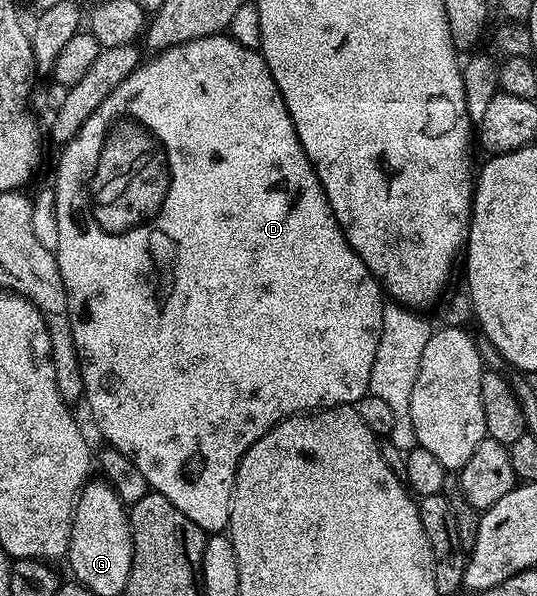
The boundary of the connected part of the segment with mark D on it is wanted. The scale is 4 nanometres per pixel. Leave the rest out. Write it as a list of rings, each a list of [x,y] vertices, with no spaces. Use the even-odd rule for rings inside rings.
[[[217,35],[217,36],[210,36],[210,37],[202,37],[202,38],[194,38],[194,39],[192,39],[192,40],[191,40],[191,41],[188,41],[188,42],[184,42],[184,43],[182,43],[182,44],[176,44],[176,45],[174,45],[174,46],[172,46],[172,47],[171,47],[171,48],[170,48],[170,49],[165,49],[165,50],[163,50],[163,51],[162,51],[162,52],[155,52],[155,53],[154,53],[154,54],[153,54],[153,56],[151,56],[151,57],[150,57],[150,58],[152,58],[152,59],[151,59],[151,61],[148,61],[148,59],[146,59],[146,60],[143,60],[143,61],[142,61],[142,62],[141,62],[141,64],[140,64],[140,65],[139,65],[139,66],[138,66],[138,68],[136,68],[136,69],[134,69],[134,70],[133,70],[133,71],[132,71],[132,73],[131,73],[131,74],[130,74],[130,75],[128,75],[128,76],[127,76],[127,78],[126,78],[126,79],[124,79],[124,81],[123,81],[123,82],[122,82],[122,83],[120,83],[120,84],[119,84],[119,86],[118,86],[118,87],[116,87],[116,89],[115,89],[115,90],[113,90],[113,91],[112,91],[112,93],[111,93],[111,94],[110,94],[110,95],[108,95],[108,97],[107,97],[107,98],[106,98],[106,99],[104,99],[104,101],[103,101],[103,102],[102,102],[102,103],[100,103],[100,105],[99,105],[99,106],[98,106],[98,107],[96,107],[96,109],[95,109],[95,110],[94,110],[94,111],[92,111],[92,115],[91,115],[91,116],[90,116],[90,118],[89,118],[89,119],[88,119],[88,123],[84,123],[84,127],[80,127],[80,131],[79,131],[79,132],[78,132],[78,134],[77,134],[77,135],[76,135],[76,136],[75,136],[75,137],[74,137],[74,138],[72,138],[72,139],[71,139],[71,140],[70,140],[70,142],[68,142],[68,143],[67,143],[67,145],[66,145],[66,146],[65,146],[65,147],[64,147],[64,148],[63,148],[63,149],[62,149],[62,150],[61,150],[61,153],[62,153],[62,158],[60,158],[60,159],[59,159],[59,161],[58,161],[58,182],[56,182],[56,183],[55,183],[55,185],[54,185],[54,229],[55,229],[55,231],[56,231],[56,232],[58,232],[58,249],[57,249],[57,245],[56,245],[56,256],[57,256],[57,258],[58,258],[58,266],[59,266],[59,267],[60,267],[60,279],[64,279],[64,291],[65,291],[65,292],[66,292],[66,294],[67,294],[67,295],[68,295],[68,311],[69,311],[69,312],[70,312],[70,318],[71,318],[71,319],[72,319],[72,339],[73,339],[73,340],[74,340],[74,342],[75,342],[75,343],[76,343],[76,351],[77,351],[77,352],[78,352],[78,355],[79,355],[79,358],[80,358],[80,360],[81,360],[81,363],[82,363],[82,378],[83,378],[83,379],[84,379],[84,387],[85,387],[85,388],[86,388],[86,392],[85,392],[85,394],[84,394],[84,401],[85,401],[85,404],[87,404],[87,403],[88,403],[88,404],[90,404],[90,413],[91,413],[91,415],[92,415],[92,416],[94,416],[94,421],[95,421],[95,423],[96,423],[96,424],[98,424],[98,429],[99,429],[99,431],[100,431],[100,432],[102,432],[102,437],[103,437],[103,439],[104,439],[104,440],[106,440],[106,442],[105,442],[105,444],[106,444],[106,445],[107,445],[107,446],[109,446],[109,448],[112,448],[112,449],[119,449],[119,451],[120,451],[120,452],[121,452],[121,453],[123,453],[123,454],[124,454],[124,455],[128,455],[128,459],[132,459],[132,463],[136,463],[136,467],[140,467],[140,475],[144,475],[144,479],[145,479],[145,480],[146,480],[146,481],[147,481],[147,483],[148,483],[148,484],[149,484],[149,485],[150,485],[150,488],[151,488],[151,490],[153,490],[153,492],[155,492],[155,493],[159,493],[159,494],[160,494],[160,495],[164,495],[164,499],[168,499],[168,500],[169,500],[169,501],[171,501],[171,502],[172,502],[172,503],[173,503],[173,505],[175,505],[175,506],[176,506],[176,507],[180,507],[180,511],[184,511],[184,515],[188,515],[188,519],[192,519],[192,523],[196,523],[196,527],[200,527],[200,528],[201,528],[201,529],[202,529],[202,530],[203,530],[203,531],[205,531],[205,532],[206,532],[206,533],[207,533],[207,534],[211,534],[211,533],[221,533],[221,532],[223,532],[223,530],[225,530],[225,529],[226,529],[226,528],[227,528],[227,526],[229,526],[229,524],[230,524],[230,503],[231,503],[231,500],[232,500],[232,498],[233,498],[233,495],[234,495],[234,480],[235,480],[235,479],[236,479],[236,471],[237,471],[237,470],[238,470],[238,465],[239,465],[239,463],[241,463],[241,462],[242,462],[242,456],[243,456],[243,455],[245,455],[245,454],[246,454],[246,452],[247,452],[247,451],[248,451],[248,447],[252,447],[252,443],[256,443],[256,442],[257,442],[257,441],[259,441],[259,439],[260,439],[260,438],[262,438],[262,437],[263,437],[263,436],[264,436],[264,434],[265,434],[265,433],[267,433],[267,432],[268,432],[268,431],[269,431],[269,430],[270,430],[270,429],[271,429],[271,428],[272,428],[272,427],[276,427],[276,426],[277,426],[277,425],[278,425],[278,424],[280,424],[280,423],[281,423],[281,421],[282,421],[282,420],[283,420],[283,419],[285,419],[285,417],[292,417],[292,416],[295,416],[295,415],[298,415],[298,414],[301,414],[301,413],[302,413],[302,412],[303,412],[303,411],[317,411],[317,410],[320,410],[320,409],[324,409],[324,408],[327,408],[327,407],[333,407],[333,406],[335,406],[335,405],[354,405],[354,404],[355,404],[355,403],[358,403],[358,400],[360,400],[360,399],[361,399],[361,397],[362,397],[362,396],[364,396],[364,397],[366,397],[366,396],[367,396],[367,394],[369,394],[369,392],[370,392],[370,387],[369,387],[369,377],[370,377],[370,376],[371,376],[371,375],[372,375],[372,365],[373,365],[373,360],[374,360],[374,359],[376,359],[376,349],[377,349],[377,344],[378,344],[378,343],[380,343],[380,331],[381,331],[381,330],[382,330],[382,324],[383,324],[383,323],[384,323],[384,311],[383,311],[383,310],[382,310],[382,306],[383,306],[383,304],[384,304],[384,290],[383,290],[383,288],[382,288],[382,286],[381,286],[381,284],[380,284],[380,282],[379,282],[379,280],[378,280],[378,278],[377,278],[377,277],[375,277],[375,276],[374,276],[374,274],[373,274],[373,273],[371,273],[371,272],[370,272],[370,269],[369,269],[369,267],[368,267],[368,266],[367,266],[367,265],[365,265],[365,263],[363,263],[363,262],[362,262],[362,260],[361,260],[361,259],[360,259],[360,255],[356,255],[356,251],[352,251],[352,247],[351,247],[351,246],[350,246],[350,244],[349,244],[349,243],[348,243],[348,239],[347,239],[347,238],[346,238],[346,230],[345,230],[345,229],[341,229],[341,228],[340,228],[340,226],[338,226],[338,220],[337,220],[337,219],[336,219],[336,215],[335,215],[335,214],[334,214],[334,212],[333,212],[333,211],[332,211],[332,207],[331,207],[331,206],[330,206],[330,200],[329,200],[329,199],[328,199],[328,195],[327,195],[327,194],[326,194],[326,192],[325,192],[325,191],[324,191],[324,187],[323,187],[323,186],[322,186],[322,184],[321,184],[321,183],[320,183],[320,179],[319,179],[319,178],[318,178],[318,176],[317,176],[317,175],[316,175],[316,171],[315,171],[315,170],[314,170],[314,168],[313,168],[313,167],[312,167],[312,163],[311,163],[311,162],[310,162],[310,160],[309,160],[309,159],[308,159],[308,155],[304,155],[304,147],[300,147],[300,139],[299,139],[299,138],[298,138],[298,136],[297,136],[297,135],[296,135],[296,131],[295,131],[295,130],[294,130],[294,128],[293,128],[293,127],[292,127],[292,119],[291,119],[291,118],[290,118],[290,116],[289,116],[289,115],[288,115],[288,107],[287,107],[287,106],[286,106],[286,104],[285,104],[285,103],[284,103],[284,99],[283,99],[283,98],[282,98],[282,96],[281,96],[281,95],[280,95],[280,87],[276,87],[276,79],[272,79],[272,71],[271,71],[271,70],[270,70],[270,68],[269,68],[269,67],[268,67],[268,63],[267,63],[267,62],[266,62],[266,60],[264,60],[264,59],[263,59],[263,58],[262,58],[262,54],[261,54],[261,52],[259,52],[259,50],[258,50],[258,49],[249,49],[249,48],[248,48],[248,47],[244,47],[244,46],[243,46],[243,45],[242,45],[242,44],[241,44],[241,43],[240,43],[240,42],[238,42],[238,41],[236,41],[236,40],[234,40],[234,38],[233,38],[233,37],[231,37],[231,36],[229,36],[229,35]]]

